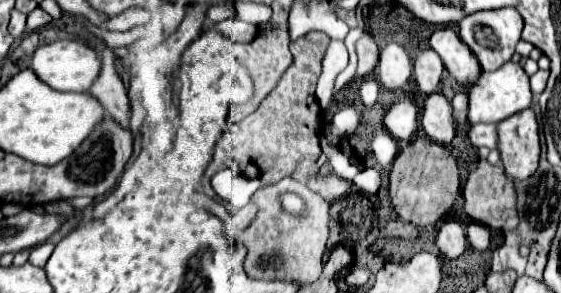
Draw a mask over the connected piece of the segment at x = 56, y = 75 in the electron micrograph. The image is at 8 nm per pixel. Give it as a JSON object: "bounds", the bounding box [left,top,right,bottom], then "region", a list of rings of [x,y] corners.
{"bounds":[29,40,101,92],"region":[[[55,40],[51,44],[39,46],[29,62],[29,68],[37,74],[41,82],[51,86],[53,90],[63,90],[63,92],[87,92],[91,88],[93,80],[99,76],[101,70],[101,60],[99,56],[85,46],[79,40]]]}

